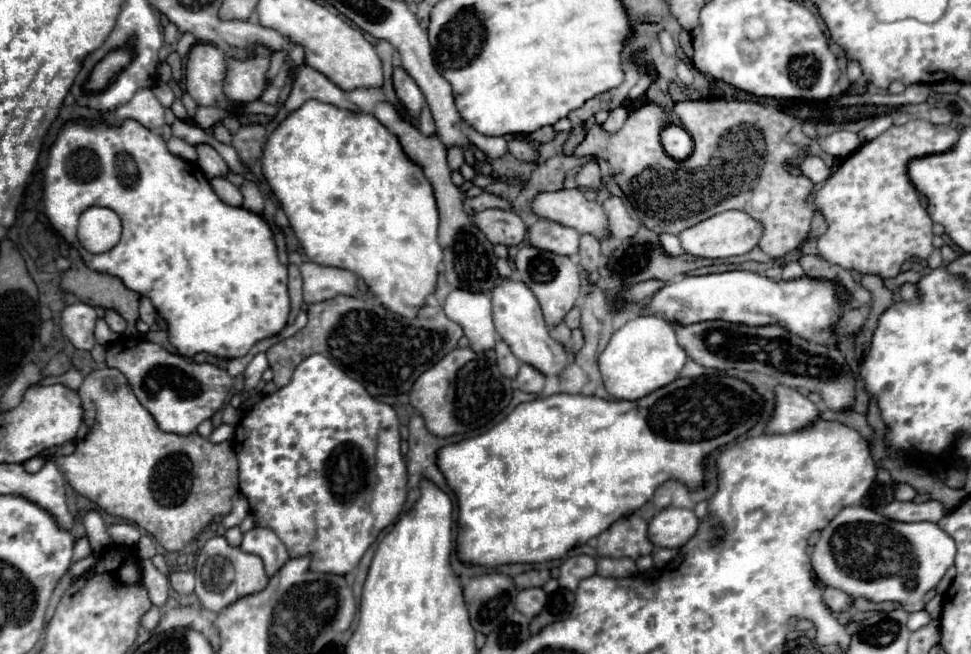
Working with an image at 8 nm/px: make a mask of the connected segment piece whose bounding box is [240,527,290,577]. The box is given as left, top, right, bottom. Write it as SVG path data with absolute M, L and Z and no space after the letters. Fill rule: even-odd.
M254 527L252 531L244 533L240 547L248 553L256 553L264 561L264 569L268 577L274 575L290 559L278 535L268 527Z

